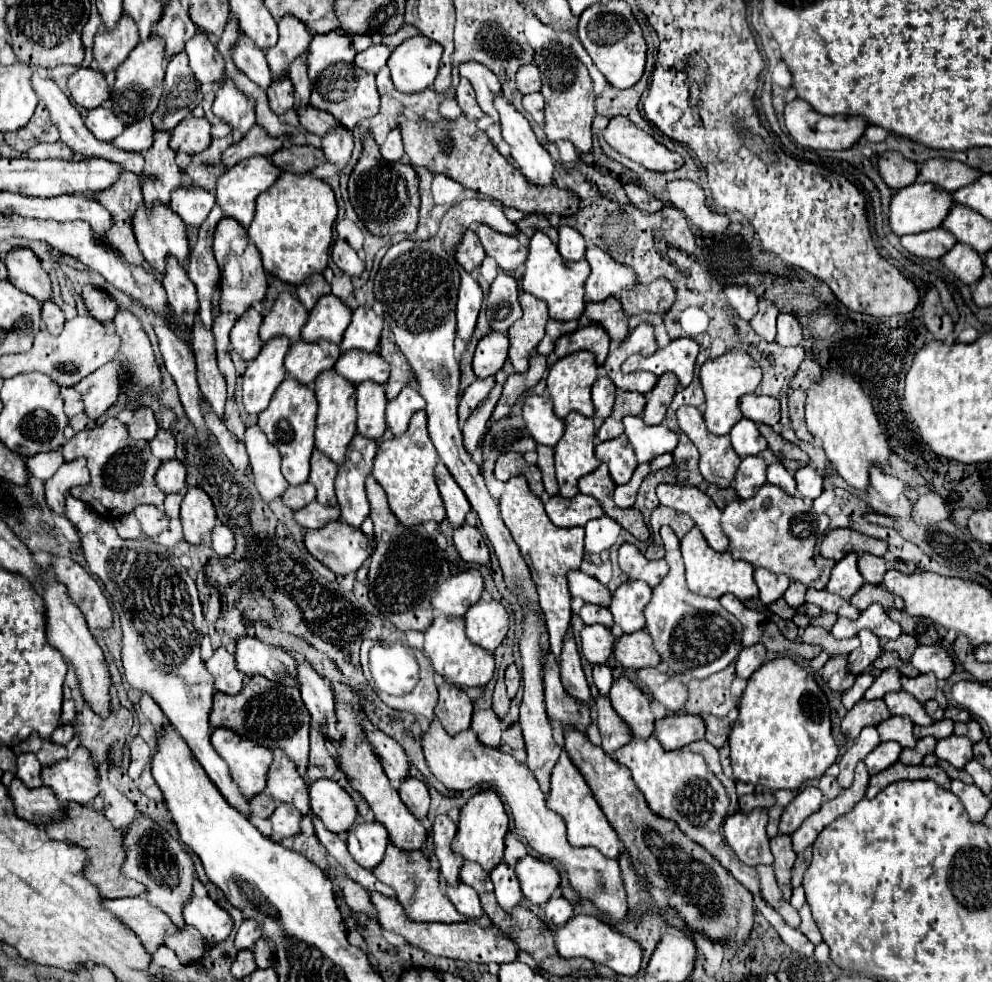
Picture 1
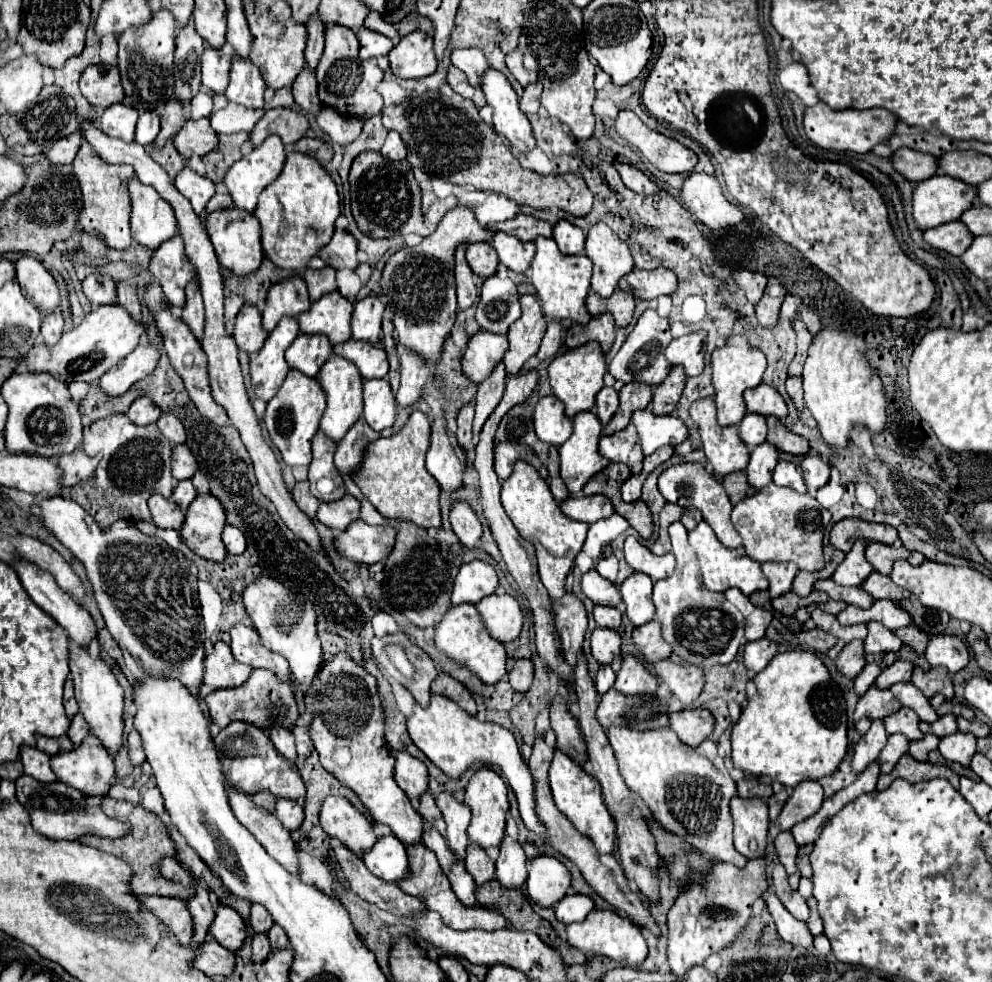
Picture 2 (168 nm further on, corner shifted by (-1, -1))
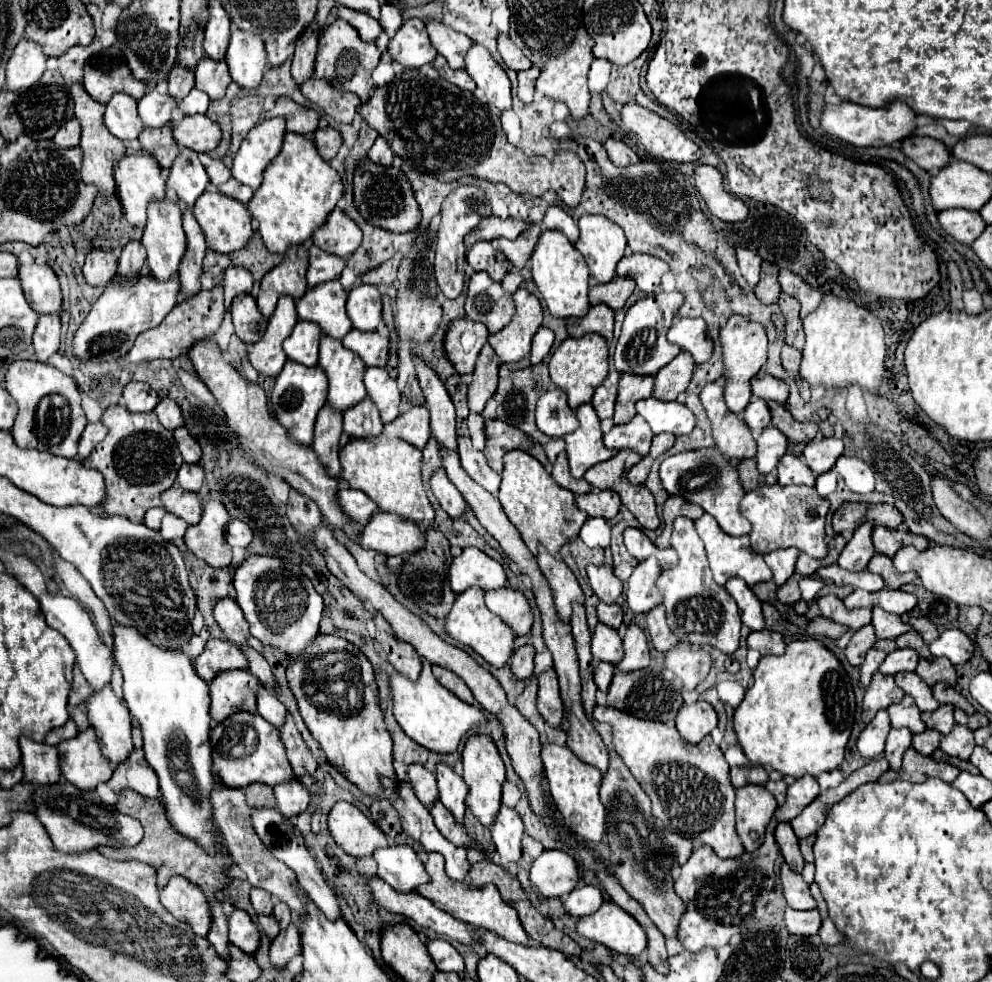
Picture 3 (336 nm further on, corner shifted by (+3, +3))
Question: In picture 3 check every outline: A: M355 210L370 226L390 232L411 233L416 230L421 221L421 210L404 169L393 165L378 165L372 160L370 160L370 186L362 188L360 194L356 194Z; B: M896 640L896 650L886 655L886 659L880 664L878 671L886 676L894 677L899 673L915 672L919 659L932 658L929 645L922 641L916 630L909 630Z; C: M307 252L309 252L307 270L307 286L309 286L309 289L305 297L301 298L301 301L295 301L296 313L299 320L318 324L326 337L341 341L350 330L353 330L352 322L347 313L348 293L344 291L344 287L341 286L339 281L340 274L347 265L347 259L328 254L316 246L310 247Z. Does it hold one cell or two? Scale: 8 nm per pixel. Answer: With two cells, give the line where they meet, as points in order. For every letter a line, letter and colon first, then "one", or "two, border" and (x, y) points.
A: one
B: two, border (896, 649), (911, 647), (919, 658)
C: two, border (338, 279), (325, 281), (309, 288)

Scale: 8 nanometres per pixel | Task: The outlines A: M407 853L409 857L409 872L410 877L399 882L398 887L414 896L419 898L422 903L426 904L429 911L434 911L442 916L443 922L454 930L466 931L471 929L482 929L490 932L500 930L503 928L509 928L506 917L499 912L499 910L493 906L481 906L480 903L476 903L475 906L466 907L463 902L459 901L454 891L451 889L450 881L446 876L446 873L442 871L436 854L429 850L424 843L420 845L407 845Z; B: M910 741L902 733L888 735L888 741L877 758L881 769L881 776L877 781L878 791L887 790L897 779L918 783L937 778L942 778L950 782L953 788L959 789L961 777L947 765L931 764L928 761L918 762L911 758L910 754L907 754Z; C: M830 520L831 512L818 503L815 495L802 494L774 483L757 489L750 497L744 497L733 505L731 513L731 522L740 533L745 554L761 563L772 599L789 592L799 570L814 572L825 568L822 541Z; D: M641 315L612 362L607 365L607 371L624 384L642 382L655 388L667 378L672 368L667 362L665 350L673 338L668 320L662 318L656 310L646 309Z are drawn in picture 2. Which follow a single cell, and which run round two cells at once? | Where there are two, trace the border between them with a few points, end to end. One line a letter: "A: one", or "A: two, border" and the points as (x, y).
A: one
B: two, border (906, 752), (888, 773), (881, 774)
C: two, border (761, 563), (763, 561), (793, 561), (799, 569)
D: one

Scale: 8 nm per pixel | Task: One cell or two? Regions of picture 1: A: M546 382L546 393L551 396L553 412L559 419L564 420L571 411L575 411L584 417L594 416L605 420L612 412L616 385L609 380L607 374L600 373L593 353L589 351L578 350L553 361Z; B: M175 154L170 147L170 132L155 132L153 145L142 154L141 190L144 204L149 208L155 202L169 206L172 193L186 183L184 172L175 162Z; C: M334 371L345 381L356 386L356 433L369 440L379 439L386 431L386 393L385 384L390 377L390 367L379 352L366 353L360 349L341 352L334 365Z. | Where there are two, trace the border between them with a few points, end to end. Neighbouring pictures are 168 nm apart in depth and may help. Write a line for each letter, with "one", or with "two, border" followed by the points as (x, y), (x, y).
A: two, border (599, 372), (591, 387), (594, 415)
B: one
C: two, border (355, 385), (364, 380), (372, 380), (383, 386)

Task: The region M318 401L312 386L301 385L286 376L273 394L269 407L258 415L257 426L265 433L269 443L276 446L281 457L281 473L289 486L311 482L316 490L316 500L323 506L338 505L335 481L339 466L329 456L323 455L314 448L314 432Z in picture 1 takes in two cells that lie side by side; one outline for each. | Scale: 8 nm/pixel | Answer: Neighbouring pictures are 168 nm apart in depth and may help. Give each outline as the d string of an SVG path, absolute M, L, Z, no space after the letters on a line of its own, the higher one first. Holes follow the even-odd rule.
M287 375L273 394L269 407L258 415L257 426L265 433L269 443L278 449L281 457L281 473L289 486L308 482L317 412L318 401L312 386L301 385Z
M314 448L310 458L310 474L308 482L311 482L316 490L316 500L323 506L338 505L335 481L339 466L333 463L329 456L323 455Z

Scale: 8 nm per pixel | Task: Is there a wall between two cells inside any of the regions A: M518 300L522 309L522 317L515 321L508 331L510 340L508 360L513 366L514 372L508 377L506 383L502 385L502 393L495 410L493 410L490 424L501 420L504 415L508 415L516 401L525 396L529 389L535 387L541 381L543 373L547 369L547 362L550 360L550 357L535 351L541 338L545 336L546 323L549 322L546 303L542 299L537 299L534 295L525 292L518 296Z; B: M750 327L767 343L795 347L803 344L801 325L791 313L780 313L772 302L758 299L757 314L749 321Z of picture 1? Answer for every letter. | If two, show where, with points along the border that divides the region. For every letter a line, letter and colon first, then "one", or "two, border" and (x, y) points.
A: two, border (534, 350), (530, 354), (528, 367), (525, 371), (514, 372)
B: two, border (780, 313), (775, 319), (776, 341)

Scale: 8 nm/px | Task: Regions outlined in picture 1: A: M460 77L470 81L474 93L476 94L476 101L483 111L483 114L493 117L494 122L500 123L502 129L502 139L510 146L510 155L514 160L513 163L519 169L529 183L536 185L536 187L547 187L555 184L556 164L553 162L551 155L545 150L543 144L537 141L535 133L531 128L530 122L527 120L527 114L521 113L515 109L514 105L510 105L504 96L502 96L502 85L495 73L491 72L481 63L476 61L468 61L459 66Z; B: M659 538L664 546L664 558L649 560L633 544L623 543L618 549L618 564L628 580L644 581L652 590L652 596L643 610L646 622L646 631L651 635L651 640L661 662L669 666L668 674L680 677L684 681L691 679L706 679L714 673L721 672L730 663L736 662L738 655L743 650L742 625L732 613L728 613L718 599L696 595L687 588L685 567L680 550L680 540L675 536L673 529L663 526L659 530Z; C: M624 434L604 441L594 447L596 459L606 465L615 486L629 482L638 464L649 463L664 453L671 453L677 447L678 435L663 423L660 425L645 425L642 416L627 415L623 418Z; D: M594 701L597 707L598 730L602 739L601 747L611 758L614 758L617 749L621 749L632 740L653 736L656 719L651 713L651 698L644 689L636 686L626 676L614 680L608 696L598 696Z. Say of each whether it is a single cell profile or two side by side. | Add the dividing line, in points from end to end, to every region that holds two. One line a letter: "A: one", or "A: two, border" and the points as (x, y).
A: two, border (501, 95), (493, 102), (499, 122)
B: two, border (664, 558), (668, 571), (651, 589)
C: two, border (625, 434), (632, 449), (637, 464)
D: two, border (608, 696), (610, 705), (628, 728), (632, 739)

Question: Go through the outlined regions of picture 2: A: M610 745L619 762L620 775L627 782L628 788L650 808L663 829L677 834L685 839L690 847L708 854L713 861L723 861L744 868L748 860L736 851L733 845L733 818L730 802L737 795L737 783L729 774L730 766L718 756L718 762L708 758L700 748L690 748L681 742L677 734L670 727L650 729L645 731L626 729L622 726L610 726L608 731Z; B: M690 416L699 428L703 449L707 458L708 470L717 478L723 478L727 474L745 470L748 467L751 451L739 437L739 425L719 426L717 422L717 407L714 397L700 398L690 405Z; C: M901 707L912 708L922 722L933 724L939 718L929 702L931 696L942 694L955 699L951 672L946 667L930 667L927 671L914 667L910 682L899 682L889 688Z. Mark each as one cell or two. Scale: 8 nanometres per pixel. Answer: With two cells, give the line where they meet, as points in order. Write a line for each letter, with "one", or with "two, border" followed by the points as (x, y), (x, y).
A: one
B: one
C: two, border (911, 681), (919, 690), (928, 699)

